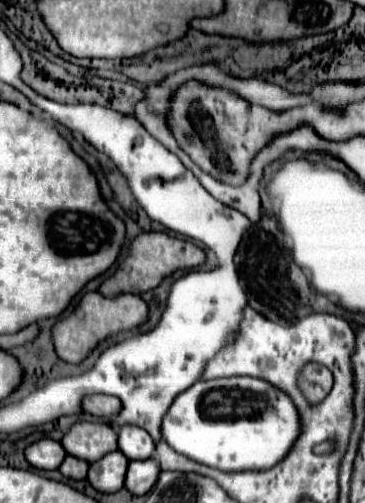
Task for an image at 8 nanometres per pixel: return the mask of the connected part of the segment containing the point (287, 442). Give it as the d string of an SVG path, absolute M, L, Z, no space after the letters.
M253 377L197 381L175 397L175 401L171 403L169 411L161 421L161 439L171 449L185 455L187 459L205 463L209 467L217 467L221 471L269 469L289 453L297 435L299 435L299 415L291 399L283 391L269 385L267 381L259 381Z

